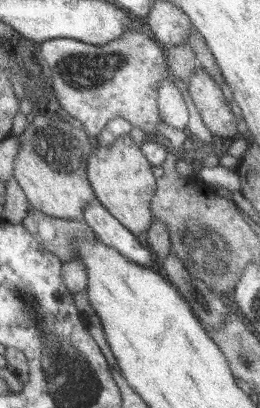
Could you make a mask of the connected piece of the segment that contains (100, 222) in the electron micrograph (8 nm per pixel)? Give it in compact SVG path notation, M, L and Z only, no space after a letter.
M100 201L84 206L83 211L83 218L96 233L97 240L118 250L122 256L140 266L146 266L146 268L152 266L148 247L141 244L137 236L132 234L113 214L110 214Z

